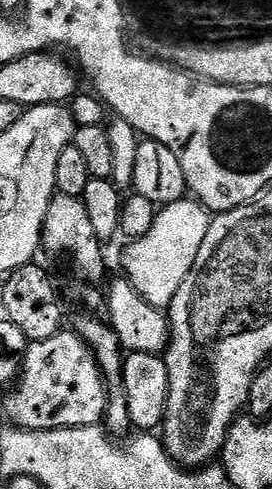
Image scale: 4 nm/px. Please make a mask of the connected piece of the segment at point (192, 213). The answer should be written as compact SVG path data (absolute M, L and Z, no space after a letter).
M184 198L162 205L156 211L149 234L126 245L128 248L123 252L122 275L149 306L160 310L170 309L181 282L185 282L189 270L193 270L197 250L201 250L201 242L205 242L205 234L209 234L212 219L212 213L198 200Z

